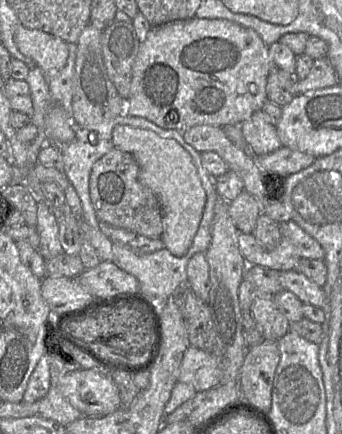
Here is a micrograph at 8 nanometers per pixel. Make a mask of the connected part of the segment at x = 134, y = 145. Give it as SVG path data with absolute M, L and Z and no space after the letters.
M117 125L112 132L116 149L133 155L139 166L139 180L158 198L163 217L161 240L165 249L182 257L192 245L206 204L206 192L190 154L175 140L162 138L148 129Z

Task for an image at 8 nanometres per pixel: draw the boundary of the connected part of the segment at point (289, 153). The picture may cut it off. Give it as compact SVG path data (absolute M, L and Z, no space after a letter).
M281 147L278 150L255 156L257 165L272 176L287 177L309 167L315 161L313 155Z

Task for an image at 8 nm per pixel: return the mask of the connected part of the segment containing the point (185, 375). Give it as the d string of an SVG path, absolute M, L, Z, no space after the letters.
M190 345L180 365L178 382L186 383L199 392L219 385L221 379L222 370L215 356Z

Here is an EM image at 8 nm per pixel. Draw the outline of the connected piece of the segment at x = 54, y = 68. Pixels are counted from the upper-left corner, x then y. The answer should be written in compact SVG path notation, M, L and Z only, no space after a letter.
M23 25L19 26L18 29L16 30L14 35L14 41L16 43L18 50L26 57L32 59L36 63L36 65L39 68L41 68L41 70L45 74L48 75L48 86L49 86L49 74L57 73L60 69L62 69L65 66L67 62L69 55L68 44L59 37L43 32L41 30L29 29L27 27L24 27Z

